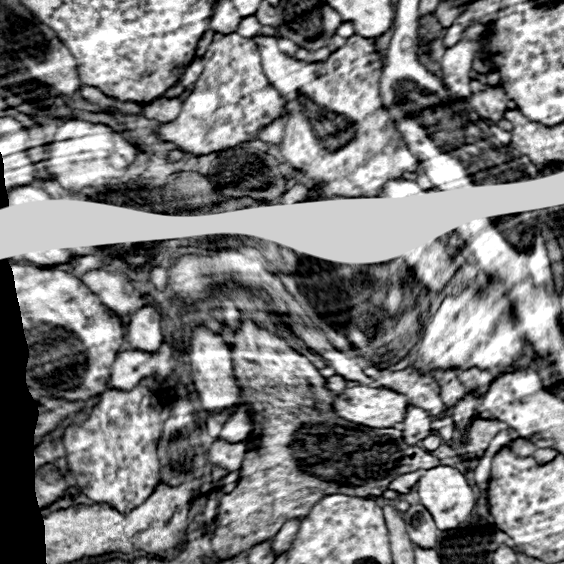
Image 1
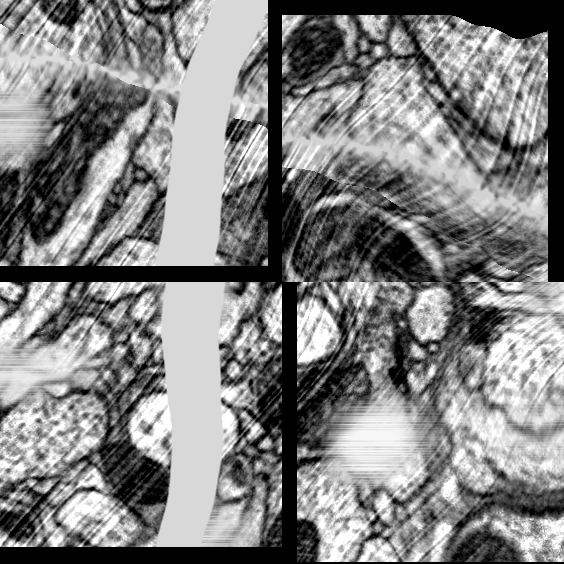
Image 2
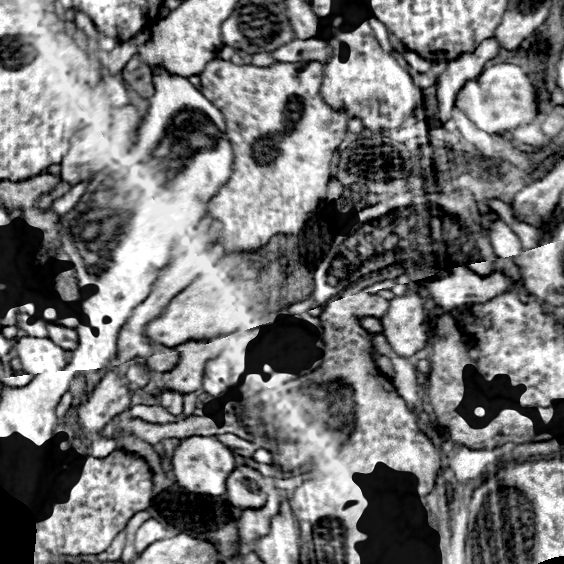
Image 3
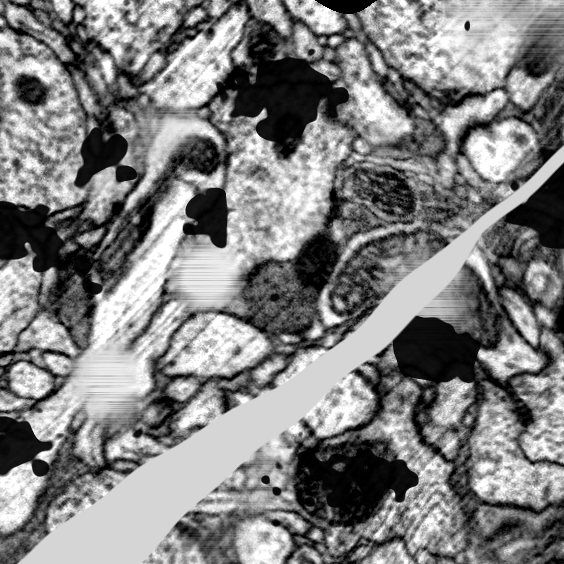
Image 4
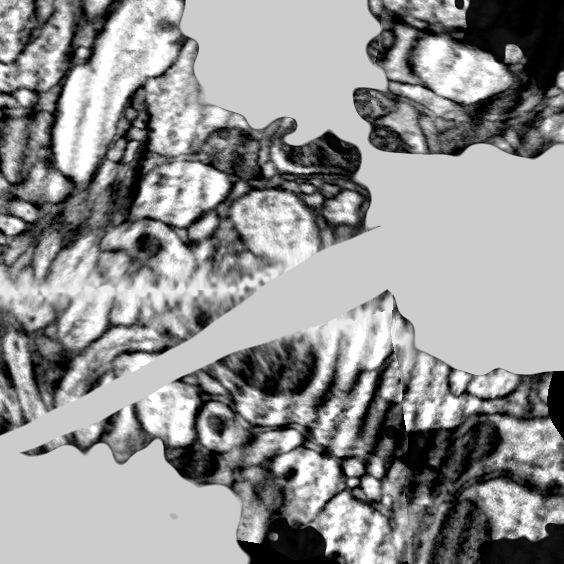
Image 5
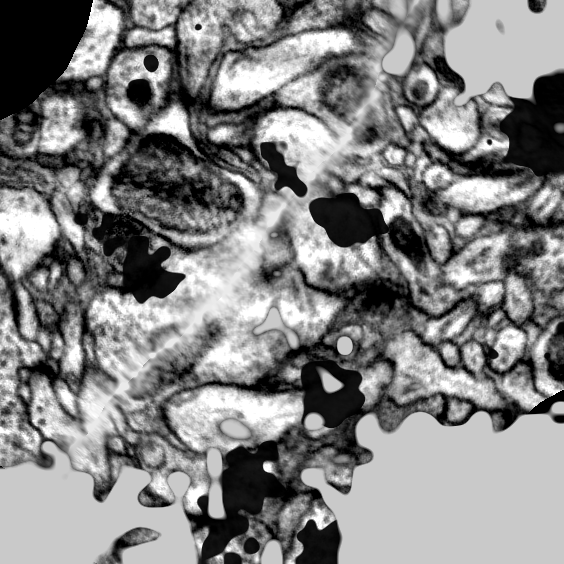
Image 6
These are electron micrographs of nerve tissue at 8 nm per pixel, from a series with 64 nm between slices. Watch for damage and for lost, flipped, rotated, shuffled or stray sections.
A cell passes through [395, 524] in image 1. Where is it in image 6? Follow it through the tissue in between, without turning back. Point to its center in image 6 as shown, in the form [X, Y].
[461, 0]

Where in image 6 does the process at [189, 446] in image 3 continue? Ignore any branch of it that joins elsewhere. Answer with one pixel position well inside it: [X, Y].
[452, 123]

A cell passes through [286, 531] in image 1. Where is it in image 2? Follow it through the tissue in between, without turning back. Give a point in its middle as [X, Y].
[365, 494]

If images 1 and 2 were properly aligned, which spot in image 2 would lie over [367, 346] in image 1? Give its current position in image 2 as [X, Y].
[259, 236]

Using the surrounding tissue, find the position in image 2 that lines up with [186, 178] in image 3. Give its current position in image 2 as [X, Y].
[120, 125]

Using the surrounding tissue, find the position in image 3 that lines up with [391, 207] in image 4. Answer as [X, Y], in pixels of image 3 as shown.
[386, 180]

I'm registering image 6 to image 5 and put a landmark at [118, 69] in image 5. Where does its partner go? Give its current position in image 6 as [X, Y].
[272, 414]

